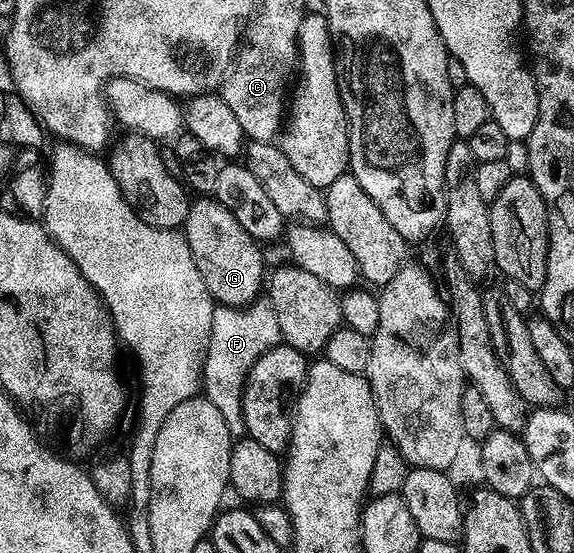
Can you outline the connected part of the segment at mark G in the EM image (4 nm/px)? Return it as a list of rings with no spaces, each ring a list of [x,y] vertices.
[[[214,197],[193,198],[182,234],[184,240],[190,245],[190,253],[198,265],[198,273],[202,273],[202,281],[206,281],[206,289],[219,306],[244,309],[257,302],[255,299],[260,295],[260,286],[263,283],[265,286],[266,283],[266,266],[263,261],[262,247],[258,240],[250,237],[250,233],[246,233],[246,229],[242,229],[242,225],[238,225],[238,217],[234,217],[230,209],[226,209]]]

